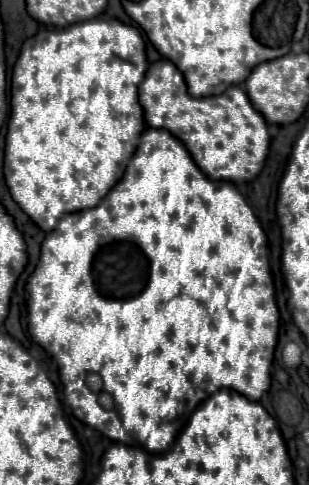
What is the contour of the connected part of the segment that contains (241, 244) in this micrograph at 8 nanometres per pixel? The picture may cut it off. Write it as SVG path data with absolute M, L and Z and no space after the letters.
M152 127L146 129L118 185L96 207L70 213L62 217L62 221L58 221L56 229L44 239L42 251L40 251L40 263L32 273L32 277L28 279L30 333L58 361L66 403L72 407L74 415L82 423L110 437L112 441L138 445L150 453L162 453L164 449L172 447L176 433L182 429L188 417L192 417L196 405L200 405L200 401L204 401L212 393L224 387L230 387L246 395L248 399L258 401L260 383L262 383L262 393L268 391L270 387L270 365L274 359L278 325L280 325L280 313L276 307L270 265L268 265L268 259L264 257L264 245L268 245L266 233L260 227L260 221L252 213L250 205L246 205L246 199L238 193L234 183L208 179L192 161L186 145L178 137L174 137L170 131L152 129Z

